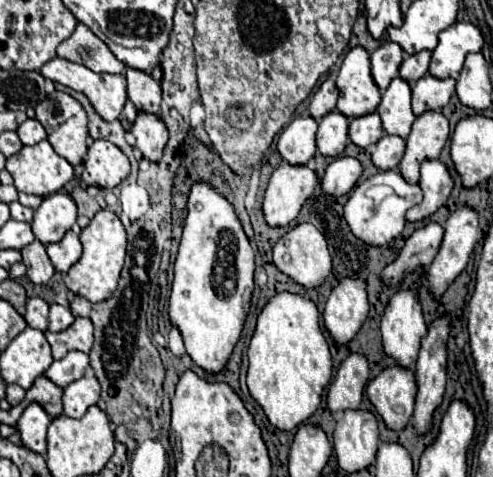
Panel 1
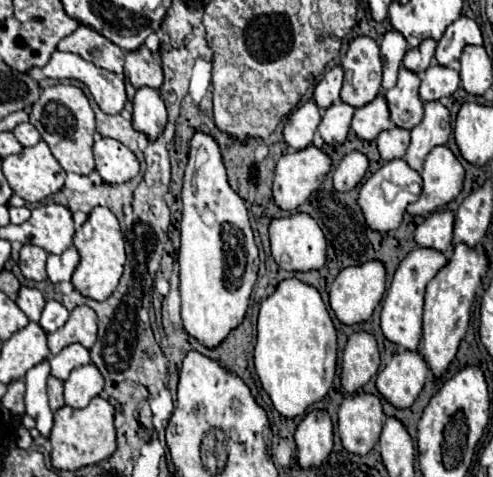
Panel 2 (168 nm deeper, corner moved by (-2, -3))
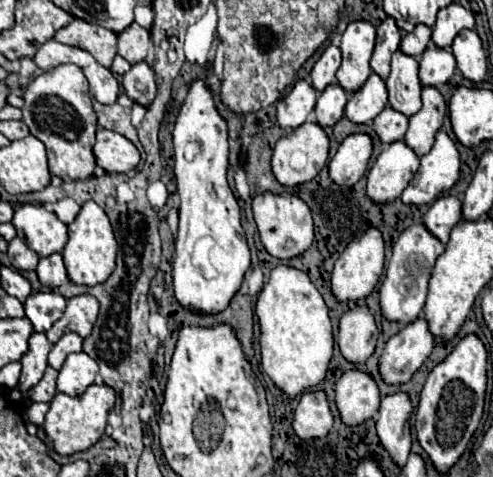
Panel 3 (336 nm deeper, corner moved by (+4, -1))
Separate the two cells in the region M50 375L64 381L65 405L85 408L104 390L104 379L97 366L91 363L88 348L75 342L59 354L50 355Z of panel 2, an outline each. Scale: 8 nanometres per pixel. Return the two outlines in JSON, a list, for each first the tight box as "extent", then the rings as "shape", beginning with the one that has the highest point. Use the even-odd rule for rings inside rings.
[{"extent":[48,342,91,381],"shape":[[[77,342],[69,344],[57,355],[50,355],[48,361],[50,364],[50,375],[59,378],[61,381],[67,380],[71,371],[77,366],[91,363],[89,349],[84,348]]]},{"extent":[64,364,104,408],"shape":[[[83,364],[71,371],[64,381],[65,405],[85,408],[95,396],[104,390],[104,379],[95,364]]]}]

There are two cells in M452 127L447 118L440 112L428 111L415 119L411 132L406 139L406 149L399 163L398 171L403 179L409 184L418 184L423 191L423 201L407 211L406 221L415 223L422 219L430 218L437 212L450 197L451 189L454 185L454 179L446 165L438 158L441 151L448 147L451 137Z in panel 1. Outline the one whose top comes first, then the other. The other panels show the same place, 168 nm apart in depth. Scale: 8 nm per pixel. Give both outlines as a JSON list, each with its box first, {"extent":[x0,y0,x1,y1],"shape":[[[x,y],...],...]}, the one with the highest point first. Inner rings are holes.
[{"extent":[398,111,452,184],"shape":[[[428,111],[415,119],[411,132],[406,139],[406,149],[399,163],[398,171],[409,184],[418,184],[420,178],[420,166],[423,161],[439,158],[441,151],[448,147],[452,127],[447,118],[440,112]]]},{"extent":[406,160,454,223],"shape":[[[441,160],[423,161],[420,166],[419,188],[423,191],[423,201],[407,211],[406,221],[415,223],[430,218],[450,197],[454,179]]]}]

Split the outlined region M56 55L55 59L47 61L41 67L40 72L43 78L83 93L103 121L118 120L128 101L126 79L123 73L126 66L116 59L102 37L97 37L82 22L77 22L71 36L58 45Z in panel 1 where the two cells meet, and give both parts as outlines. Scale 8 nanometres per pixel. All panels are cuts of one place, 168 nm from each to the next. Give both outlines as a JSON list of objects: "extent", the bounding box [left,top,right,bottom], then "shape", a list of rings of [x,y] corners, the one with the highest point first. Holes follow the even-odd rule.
[{"extent":[57,22,125,74],"shape":[[[77,22],[71,36],[58,45],[57,57],[91,69],[94,73],[124,74],[125,64],[116,59],[102,37]]]},{"extent":[40,57,128,122],"shape":[[[55,57],[55,59],[47,61],[41,67],[40,72],[43,78],[50,79],[53,83],[59,83],[74,89],[74,91],[83,93],[103,121],[112,122],[118,120],[128,101],[124,74],[94,73],[83,65],[61,59],[61,57]]]}]

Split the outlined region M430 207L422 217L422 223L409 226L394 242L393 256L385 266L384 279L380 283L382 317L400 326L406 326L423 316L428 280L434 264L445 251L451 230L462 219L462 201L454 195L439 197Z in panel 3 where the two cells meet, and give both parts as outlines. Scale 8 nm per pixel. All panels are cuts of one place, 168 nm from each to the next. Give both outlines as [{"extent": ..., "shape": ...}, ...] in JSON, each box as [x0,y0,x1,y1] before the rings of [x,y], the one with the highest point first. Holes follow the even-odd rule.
[{"extent":[422,195,462,244],"shape":[[[444,195],[434,200],[427,213],[422,217],[422,223],[442,244],[450,238],[450,232],[462,219],[462,201],[456,196]]]},{"extent":[380,223,446,326],"shape":[[[423,223],[409,226],[405,232],[396,239],[393,245],[393,256],[385,266],[384,279],[380,285],[380,307],[383,319],[406,326],[423,316],[428,280],[431,277],[434,264],[445,251],[446,244],[437,240]]]}]

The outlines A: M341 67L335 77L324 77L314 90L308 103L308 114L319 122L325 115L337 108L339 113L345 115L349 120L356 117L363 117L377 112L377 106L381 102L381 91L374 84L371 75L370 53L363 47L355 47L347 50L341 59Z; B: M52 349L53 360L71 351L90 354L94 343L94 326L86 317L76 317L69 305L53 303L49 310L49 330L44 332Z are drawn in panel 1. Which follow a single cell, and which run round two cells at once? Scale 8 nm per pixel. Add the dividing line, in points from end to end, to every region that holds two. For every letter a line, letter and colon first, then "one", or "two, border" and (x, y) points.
A: two, border (335, 77), (335, 86), (338, 91), (336, 107)
B: two, border (76, 317), (63, 330), (57, 332), (48, 330)

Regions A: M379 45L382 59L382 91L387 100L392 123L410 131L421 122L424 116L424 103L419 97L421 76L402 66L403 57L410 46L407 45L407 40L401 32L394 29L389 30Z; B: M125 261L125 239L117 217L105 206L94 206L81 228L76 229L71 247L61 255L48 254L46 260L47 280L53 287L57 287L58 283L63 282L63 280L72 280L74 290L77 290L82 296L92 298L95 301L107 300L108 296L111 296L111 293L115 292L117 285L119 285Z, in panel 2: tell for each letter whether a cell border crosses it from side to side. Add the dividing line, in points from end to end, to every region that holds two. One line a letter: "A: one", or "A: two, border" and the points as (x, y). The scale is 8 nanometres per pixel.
A: two, border (401, 65), (398, 69), (395, 83), (384, 91)
B: two, border (72, 245), (79, 258), (76, 268), (72, 273), (72, 279)

